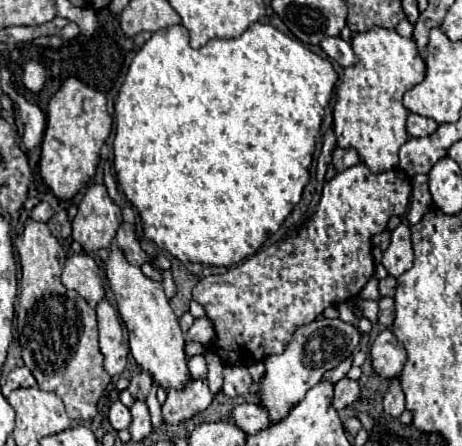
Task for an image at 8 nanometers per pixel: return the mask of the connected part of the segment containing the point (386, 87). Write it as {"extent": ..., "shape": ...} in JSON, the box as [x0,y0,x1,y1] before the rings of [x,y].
{"extent":[332,26,426,174],"shape":[[[372,26],[366,32],[354,34],[352,48],[358,62],[344,68],[342,82],[338,84],[338,98],[332,110],[333,129],[340,148],[356,148],[360,160],[374,174],[380,174],[398,166],[398,150],[408,140],[408,110],[402,106],[402,96],[424,80],[426,62],[418,54],[414,40],[382,26]]]}

